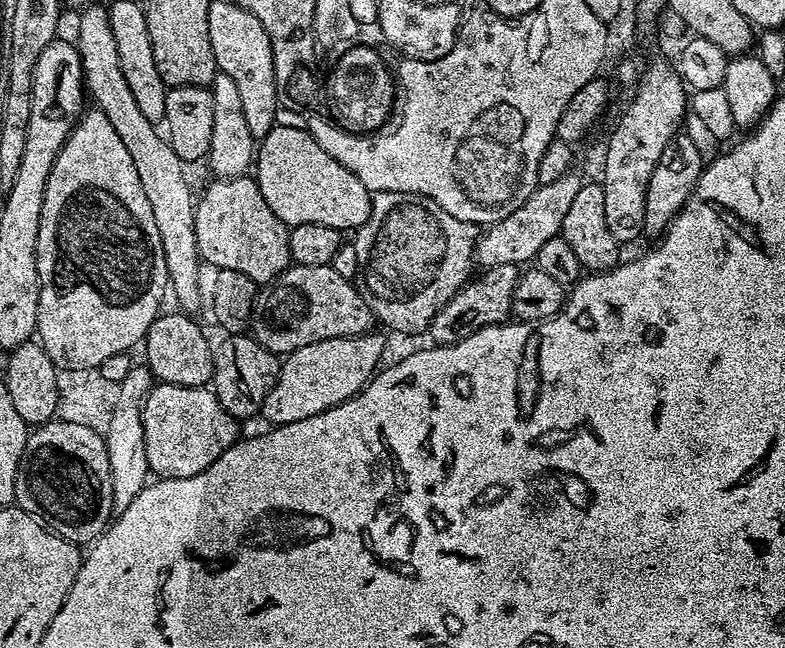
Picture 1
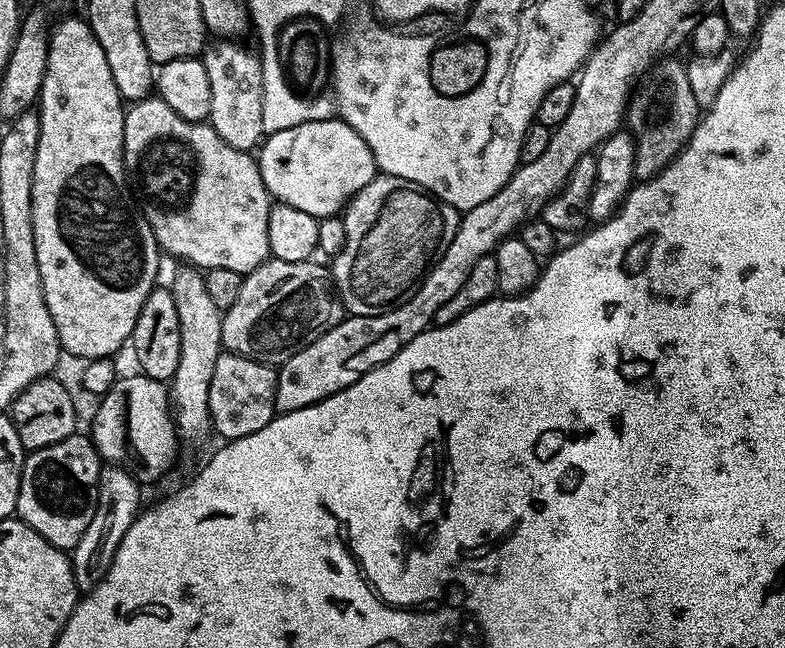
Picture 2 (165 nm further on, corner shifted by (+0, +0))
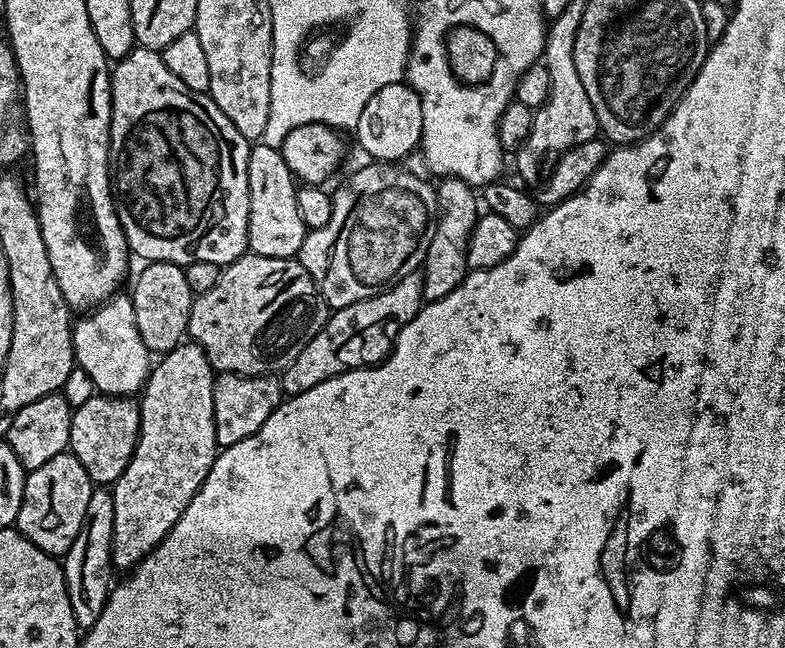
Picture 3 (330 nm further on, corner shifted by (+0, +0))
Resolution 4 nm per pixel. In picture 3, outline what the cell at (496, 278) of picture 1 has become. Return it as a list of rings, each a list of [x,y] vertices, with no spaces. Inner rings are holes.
[[[453,176],[441,179],[435,185],[436,229],[434,238],[430,238],[430,246],[426,250],[426,258],[422,265],[422,279],[424,281],[425,301],[446,298],[450,290],[457,288],[464,281],[470,269],[468,266],[468,239],[472,233],[472,227],[476,225],[478,215],[477,193],[466,182],[462,182]]]

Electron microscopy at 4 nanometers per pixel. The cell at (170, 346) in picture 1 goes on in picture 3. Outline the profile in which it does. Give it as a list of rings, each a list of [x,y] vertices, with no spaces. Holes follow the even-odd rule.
[[[158,262],[145,263],[136,276],[136,285],[130,289],[134,306],[134,322],[138,322],[138,334],[146,342],[149,353],[163,354],[174,350],[188,336],[188,319],[194,294],[190,282],[186,282],[184,268],[179,264]]]

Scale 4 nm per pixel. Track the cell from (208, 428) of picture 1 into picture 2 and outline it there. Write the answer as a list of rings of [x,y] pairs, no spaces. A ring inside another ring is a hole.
[[[143,374],[135,375],[121,375],[108,393],[99,397],[100,405],[94,415],[90,439],[101,461],[127,468],[137,480],[147,482],[171,470],[176,458],[178,433],[169,385]]]

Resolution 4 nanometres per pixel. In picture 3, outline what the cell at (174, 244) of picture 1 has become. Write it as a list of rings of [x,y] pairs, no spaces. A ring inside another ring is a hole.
[[[182,342],[174,350],[163,353],[151,365],[148,380],[138,396],[140,405],[140,437],[134,454],[122,474],[110,486],[114,498],[114,534],[112,535],[113,569],[131,570],[140,559],[150,554],[166,538],[166,534],[182,518],[186,506],[198,494],[210,466],[214,466],[218,445],[214,434],[214,369],[202,346]]]

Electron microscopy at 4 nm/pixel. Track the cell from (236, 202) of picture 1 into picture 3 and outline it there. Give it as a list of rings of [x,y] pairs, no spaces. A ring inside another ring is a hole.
[[[135,47],[126,53],[121,60],[115,61],[110,72],[112,78],[112,117],[110,118],[110,164],[114,169],[114,203],[118,222],[126,234],[128,251],[140,262],[170,262],[187,266],[194,262],[214,262],[221,266],[233,264],[238,257],[249,251],[248,247],[248,214],[250,212],[250,190],[248,189],[248,149],[250,141],[238,130],[234,130],[234,122],[218,110],[207,92],[190,92],[186,82],[181,82],[170,70],[166,70],[166,62],[161,53],[149,48]]]

